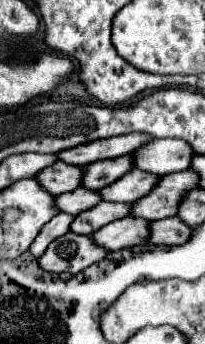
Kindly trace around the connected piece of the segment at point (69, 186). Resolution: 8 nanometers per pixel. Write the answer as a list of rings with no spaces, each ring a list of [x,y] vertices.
[[[54,162],[52,166],[40,170],[34,180],[52,196],[58,196],[62,192],[72,192],[80,186],[80,168],[64,162]]]

